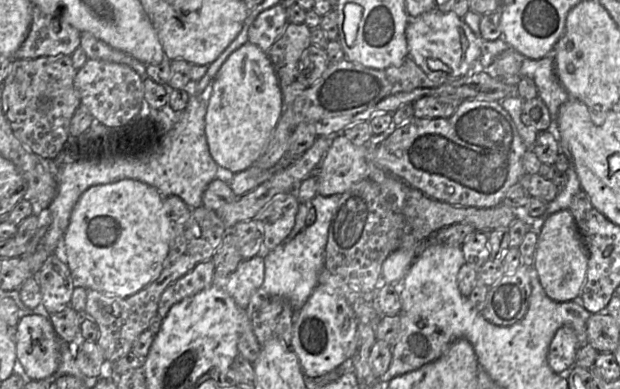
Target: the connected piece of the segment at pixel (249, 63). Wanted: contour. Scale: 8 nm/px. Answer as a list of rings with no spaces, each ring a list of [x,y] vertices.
[[[246,42],[222,64],[207,103],[205,135],[216,164],[233,174],[251,167],[267,146],[283,110],[282,90],[267,53]]]

